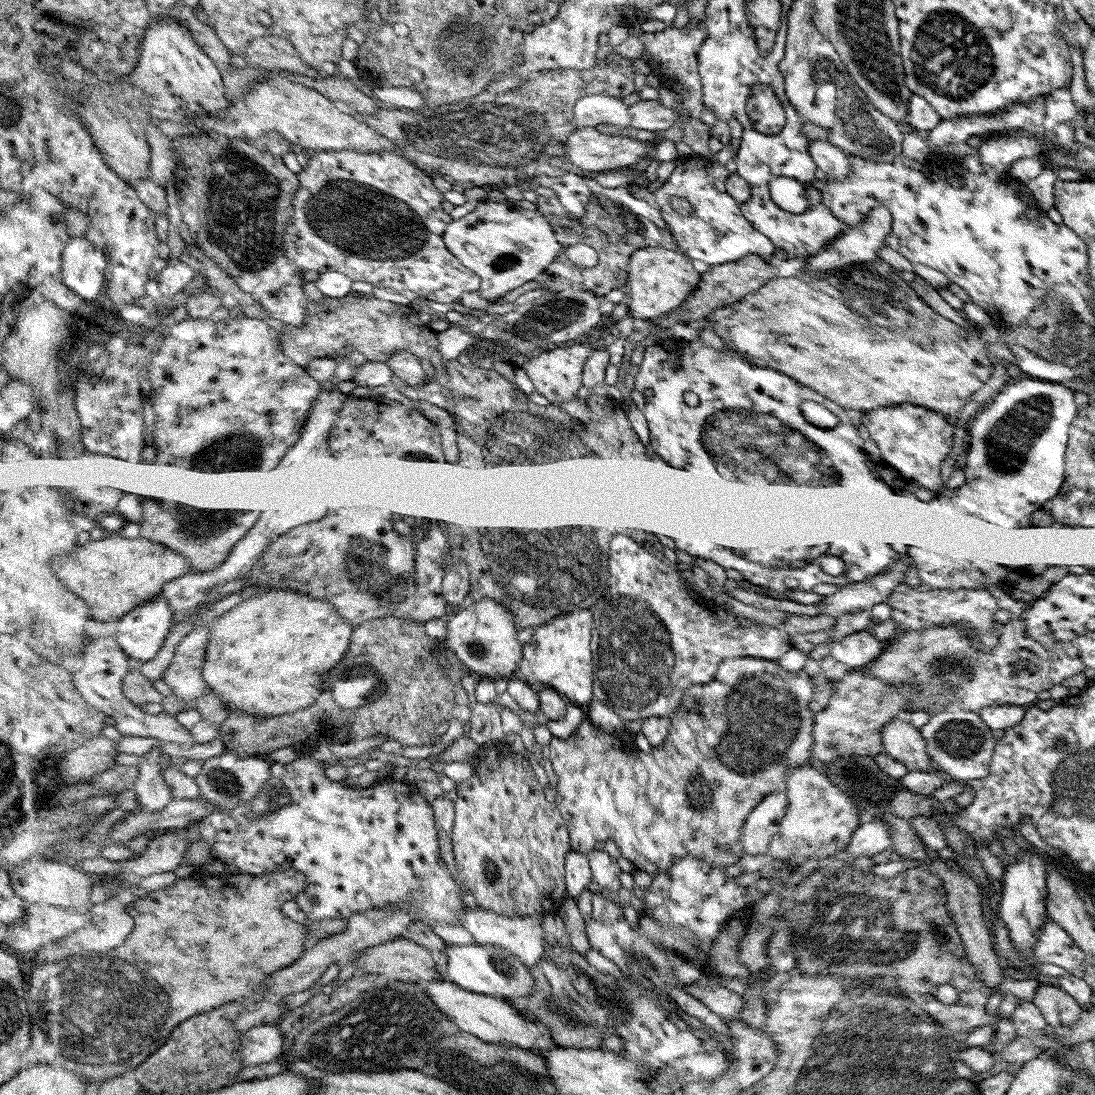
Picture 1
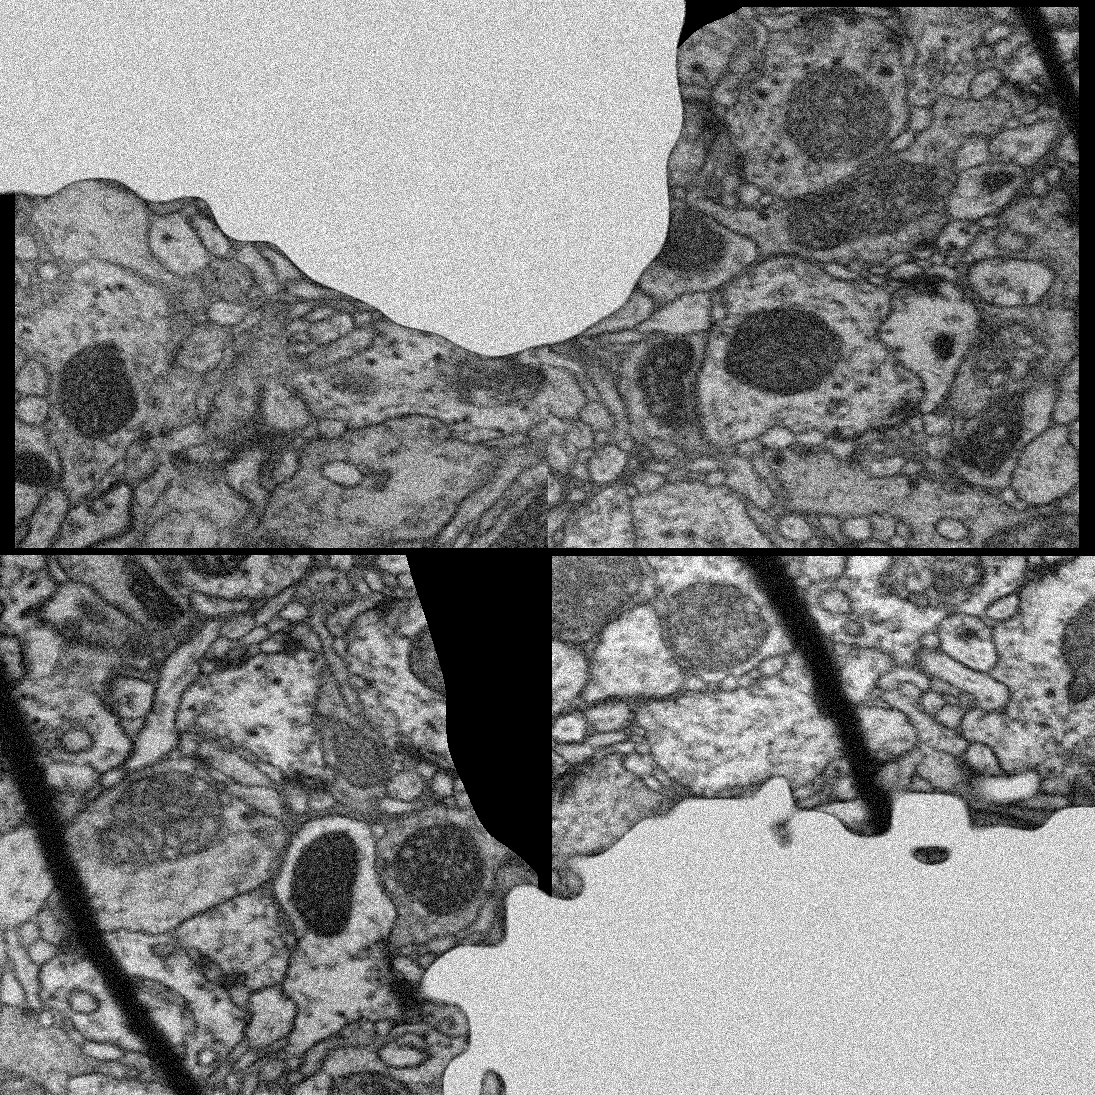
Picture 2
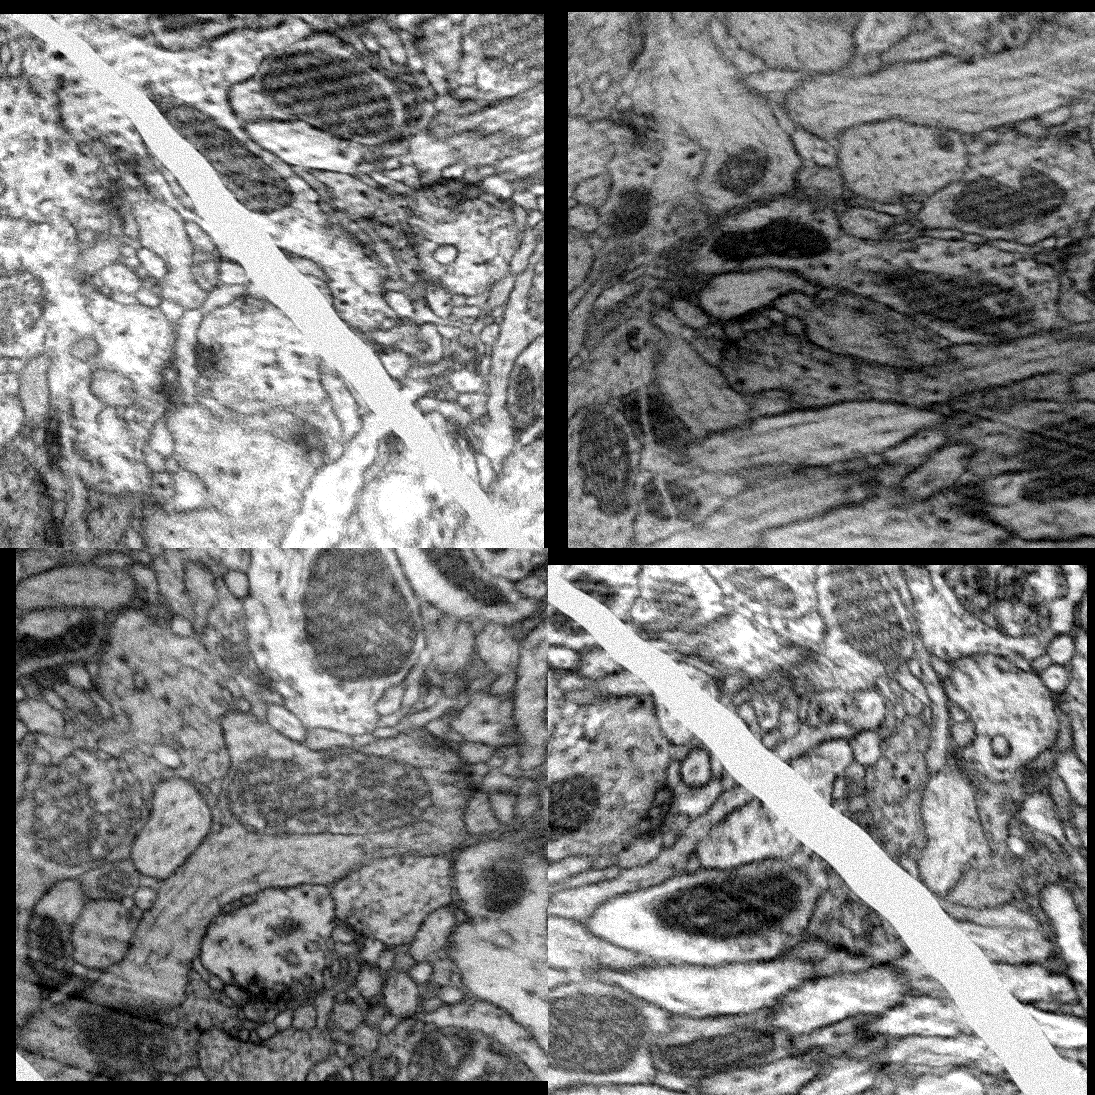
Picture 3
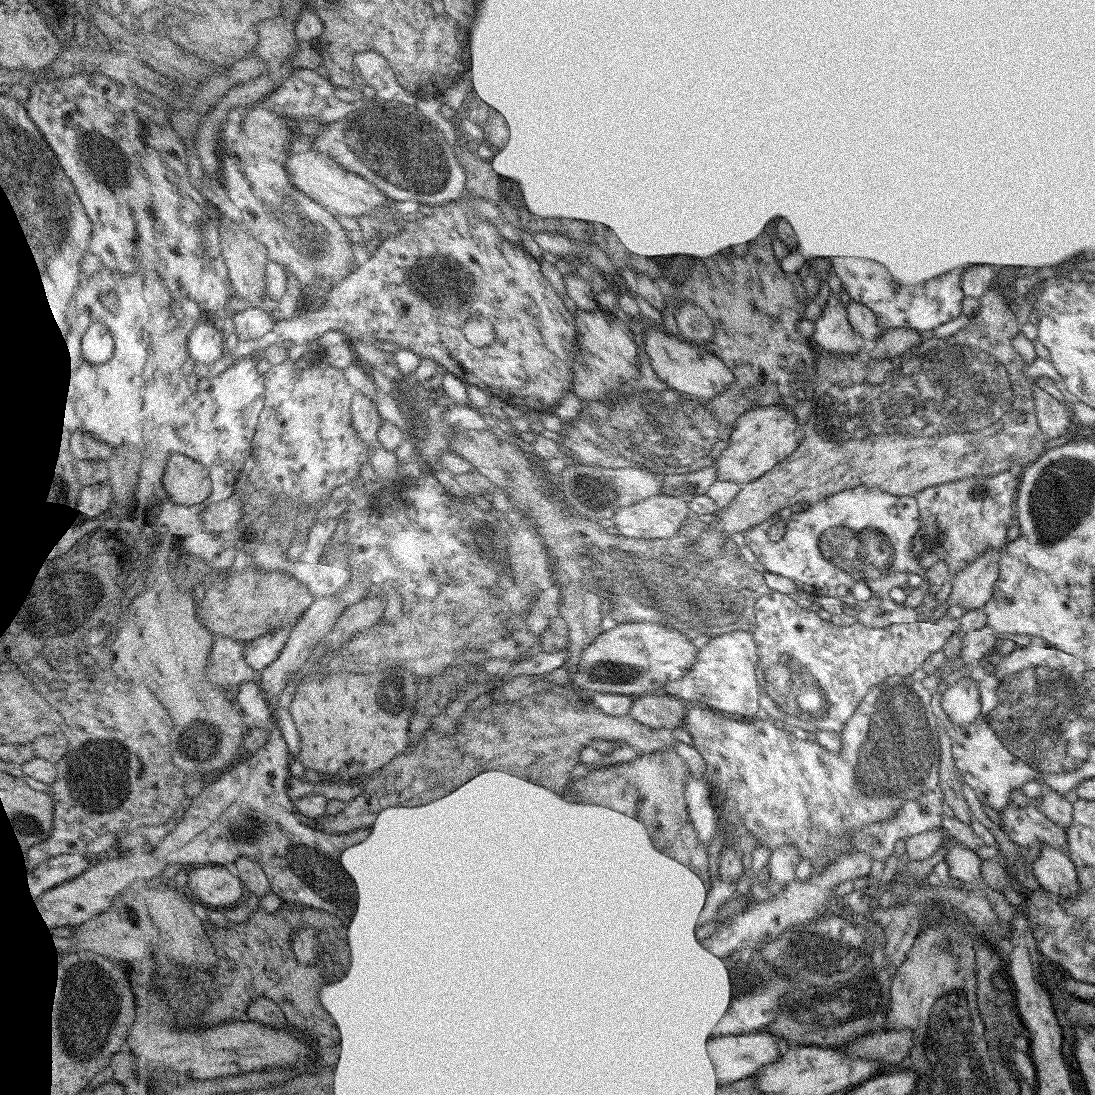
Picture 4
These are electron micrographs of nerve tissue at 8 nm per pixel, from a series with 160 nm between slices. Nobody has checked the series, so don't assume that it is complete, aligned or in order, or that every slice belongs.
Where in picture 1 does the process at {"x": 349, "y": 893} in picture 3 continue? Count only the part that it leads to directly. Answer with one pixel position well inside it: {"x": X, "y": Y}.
{"x": 914, "y": 438}

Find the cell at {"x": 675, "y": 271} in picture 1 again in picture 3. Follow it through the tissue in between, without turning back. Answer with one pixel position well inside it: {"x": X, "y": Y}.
{"x": 183, "y": 817}

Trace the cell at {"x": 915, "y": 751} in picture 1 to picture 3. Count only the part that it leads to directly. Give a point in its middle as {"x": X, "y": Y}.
{"x": 1080, "y": 784}

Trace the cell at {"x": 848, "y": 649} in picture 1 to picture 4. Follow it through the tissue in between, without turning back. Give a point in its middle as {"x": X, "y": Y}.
{"x": 979, "y": 640}

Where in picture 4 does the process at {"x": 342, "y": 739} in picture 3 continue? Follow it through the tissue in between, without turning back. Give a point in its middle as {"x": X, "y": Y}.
{"x": 893, "y": 343}

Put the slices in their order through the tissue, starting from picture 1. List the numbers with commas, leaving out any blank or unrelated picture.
1, 2, 4, 3

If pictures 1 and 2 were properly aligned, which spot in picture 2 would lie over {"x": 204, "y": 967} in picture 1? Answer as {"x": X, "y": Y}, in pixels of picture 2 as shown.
{"x": 357, "y": 519}

